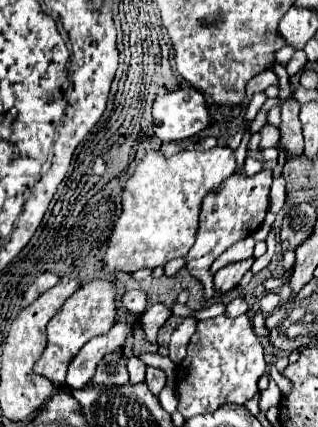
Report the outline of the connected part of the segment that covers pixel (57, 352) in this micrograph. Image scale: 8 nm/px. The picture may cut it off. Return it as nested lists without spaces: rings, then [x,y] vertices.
[[[95,279],[85,287],[77,289],[61,307],[61,311],[47,323],[47,347],[41,359],[33,365],[37,375],[47,377],[55,387],[65,385],[65,373],[69,361],[79,353],[79,349],[93,337],[107,333],[115,321],[115,289],[109,281]]]

